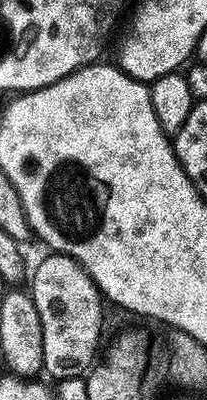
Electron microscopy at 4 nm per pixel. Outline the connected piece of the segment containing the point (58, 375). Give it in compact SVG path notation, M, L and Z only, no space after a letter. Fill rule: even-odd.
M53 252L45 256L47 258L40 259L35 270L33 267L28 293L36 304L36 312L40 312L40 328L44 328L42 369L47 375L50 373L54 377L55 383L59 383L81 378L89 374L95 365L100 354L98 341L102 338L104 299L92 276L88 276L85 268L72 260L72 256Z

